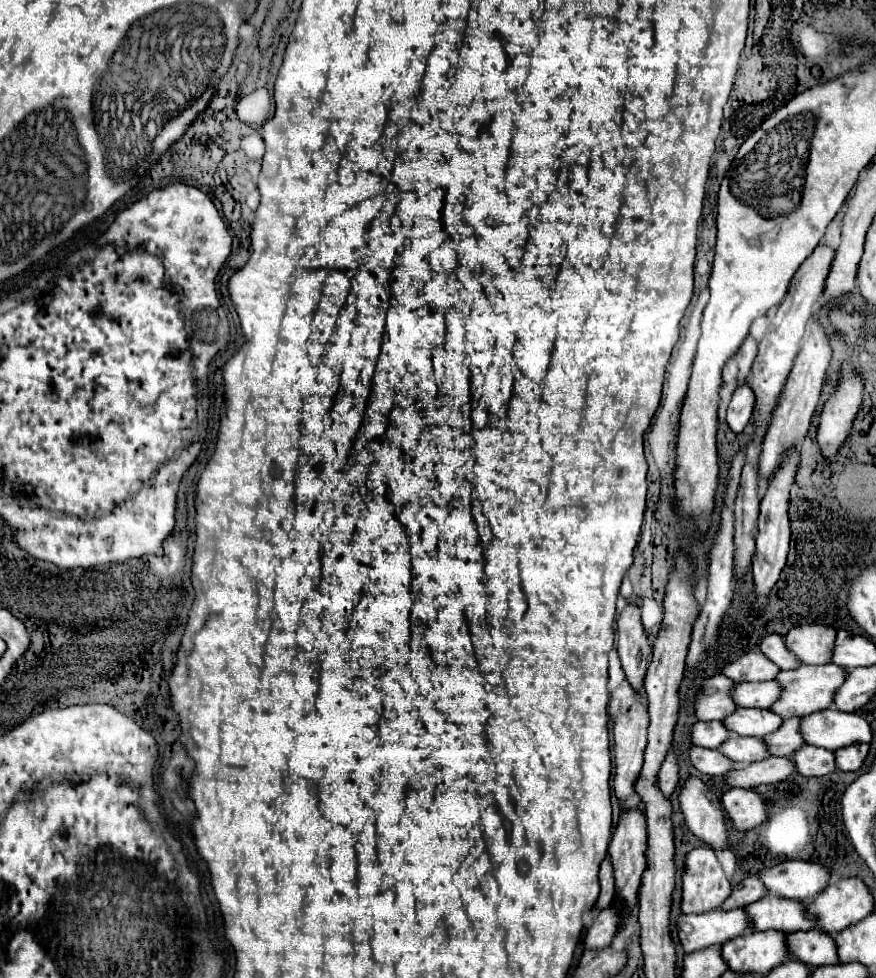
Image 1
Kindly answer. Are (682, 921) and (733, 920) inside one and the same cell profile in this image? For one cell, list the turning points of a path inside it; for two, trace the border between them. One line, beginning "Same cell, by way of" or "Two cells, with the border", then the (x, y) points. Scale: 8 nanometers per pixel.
Same cell, by way of (707, 922)

